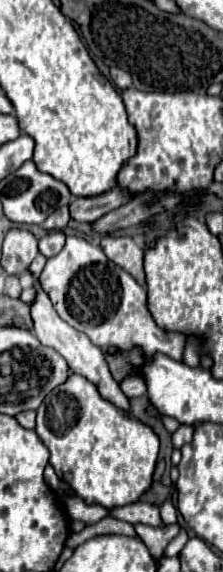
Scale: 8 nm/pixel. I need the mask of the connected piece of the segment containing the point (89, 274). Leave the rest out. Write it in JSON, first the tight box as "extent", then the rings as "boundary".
{"extent":[39,235,185,361],"boundary":[[[77,235],[67,237],[61,253],[47,259],[39,279],[59,317],[77,331],[85,333],[97,347],[115,345],[125,349],[139,345],[147,355],[165,353],[171,359],[181,361],[185,335],[177,331],[165,331],[153,321],[147,309],[145,287],[139,285],[125,269],[109,261],[101,247],[91,245]]]}

